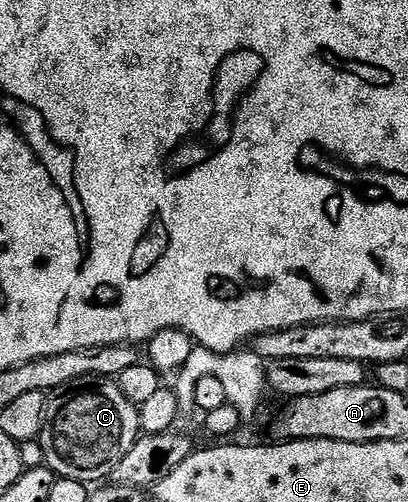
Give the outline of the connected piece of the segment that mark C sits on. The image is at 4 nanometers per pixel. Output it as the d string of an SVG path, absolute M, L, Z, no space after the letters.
M81 378L70 382L65 388L59 389L49 399L48 408L44 412L44 425L38 437L44 451L44 463L65 480L81 480L91 485L92 480L104 482L111 477L114 466L126 458L130 446L140 439L140 409L122 394L119 383L112 378Z

